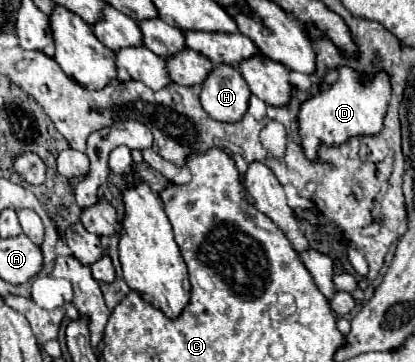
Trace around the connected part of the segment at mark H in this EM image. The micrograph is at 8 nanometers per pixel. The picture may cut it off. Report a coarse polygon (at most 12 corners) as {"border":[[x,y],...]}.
{"border":[[226,63],[200,85],[200,103],[216,121],[240,121],[246,81]]}

